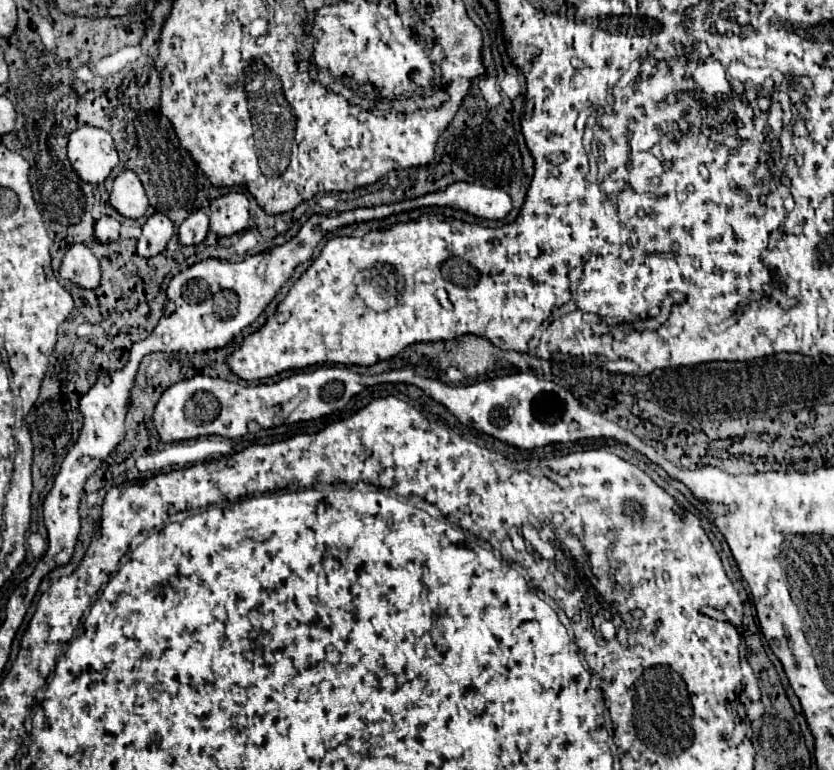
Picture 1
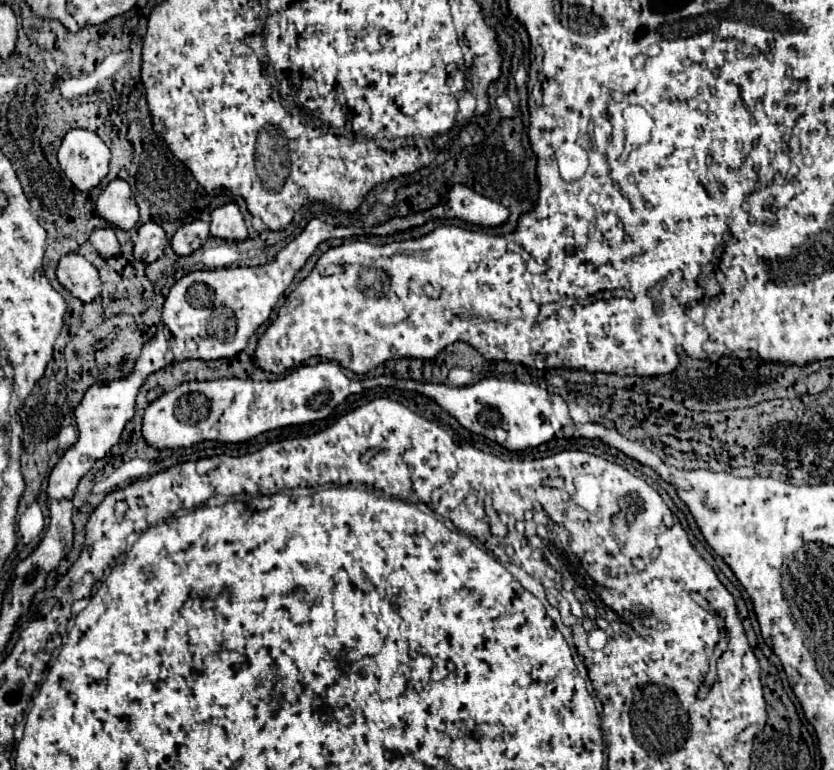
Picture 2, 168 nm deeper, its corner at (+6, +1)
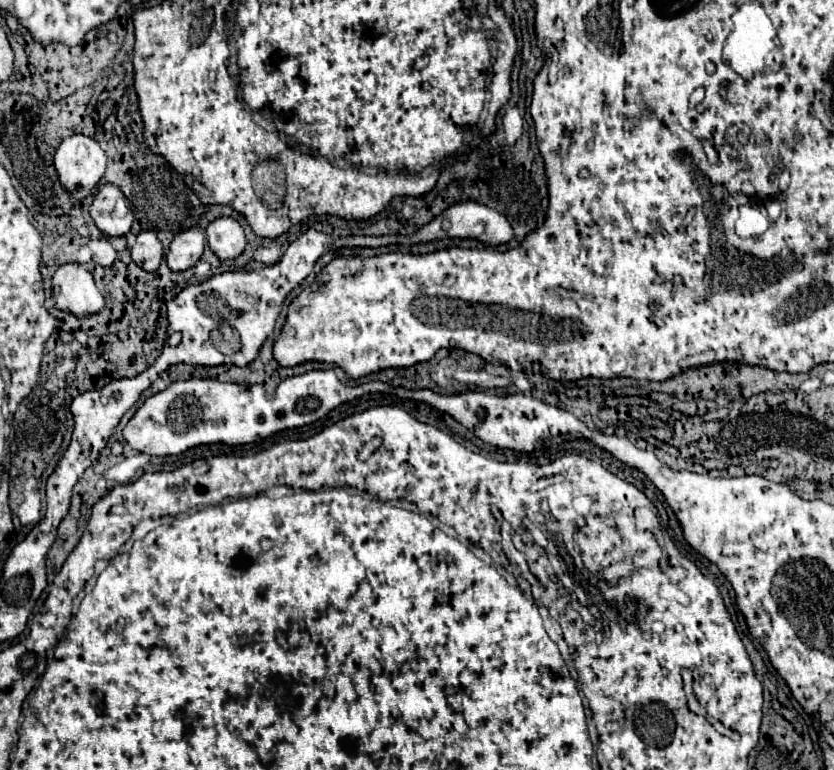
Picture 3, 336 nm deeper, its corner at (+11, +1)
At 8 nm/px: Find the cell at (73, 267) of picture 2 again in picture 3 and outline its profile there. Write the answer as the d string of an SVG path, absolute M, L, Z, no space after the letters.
M67 263L57 269L53 275L51 297L57 309L75 317L95 315L105 305L93 275L79 263Z

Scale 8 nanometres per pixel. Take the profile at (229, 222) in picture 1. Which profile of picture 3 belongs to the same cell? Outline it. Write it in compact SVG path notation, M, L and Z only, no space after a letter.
M221 217L207 227L207 243L219 261L225 261L239 257L245 251L247 239L243 227L235 219Z

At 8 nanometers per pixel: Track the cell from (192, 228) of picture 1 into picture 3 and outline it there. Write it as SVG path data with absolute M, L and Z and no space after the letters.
M193 227L173 239L165 261L171 271L185 271L191 269L201 259L203 249L205 249L205 235L199 227Z

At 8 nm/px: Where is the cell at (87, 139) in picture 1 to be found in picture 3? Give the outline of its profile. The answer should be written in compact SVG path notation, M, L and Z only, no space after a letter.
M85 135L63 139L55 153L55 169L63 187L75 197L85 199L105 173L107 155L99 143Z

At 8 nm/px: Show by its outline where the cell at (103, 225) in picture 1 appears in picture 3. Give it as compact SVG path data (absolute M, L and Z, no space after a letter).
M93 239L89 241L89 247L93 251L93 261L101 267L111 267L117 259L117 251L111 247L107 239Z

